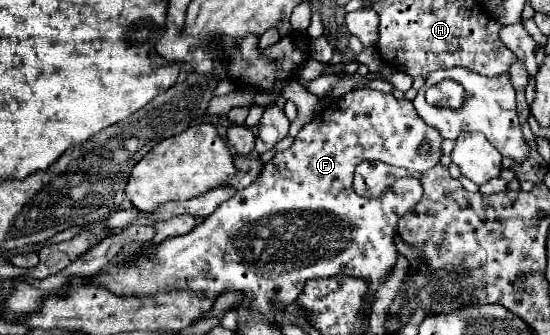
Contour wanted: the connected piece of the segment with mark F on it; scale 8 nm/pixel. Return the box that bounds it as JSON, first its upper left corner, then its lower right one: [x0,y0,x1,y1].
[93,89,441,319]

